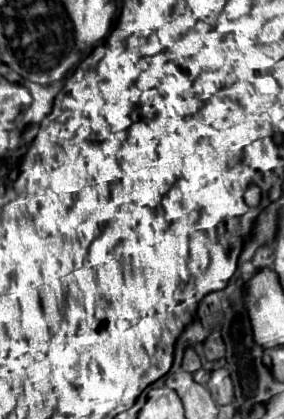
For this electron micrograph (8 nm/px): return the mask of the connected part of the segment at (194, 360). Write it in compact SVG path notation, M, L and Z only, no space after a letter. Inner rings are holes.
M186 348L186 350L184 350L184 362L182 362L182 366L184 366L184 370L188 370L188 372L192 372L192 374L200 368L200 358L198 358L198 354L194 352L194 348Z

